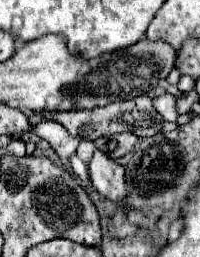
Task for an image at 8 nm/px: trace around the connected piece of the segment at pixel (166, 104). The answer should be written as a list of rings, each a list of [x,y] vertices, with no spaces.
[[[168,93],[160,95],[160,97],[152,99],[152,105],[154,105],[156,113],[160,113],[166,121],[176,121],[178,113],[176,113],[176,107],[174,107],[174,97],[172,97],[172,95],[168,95]]]

